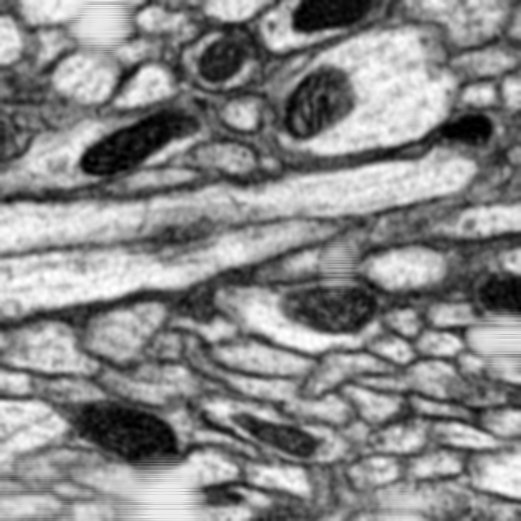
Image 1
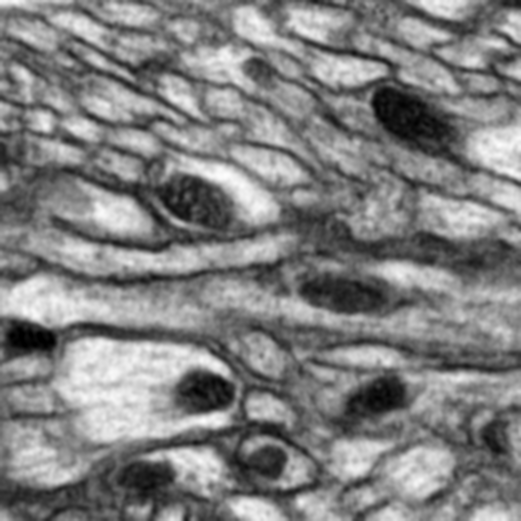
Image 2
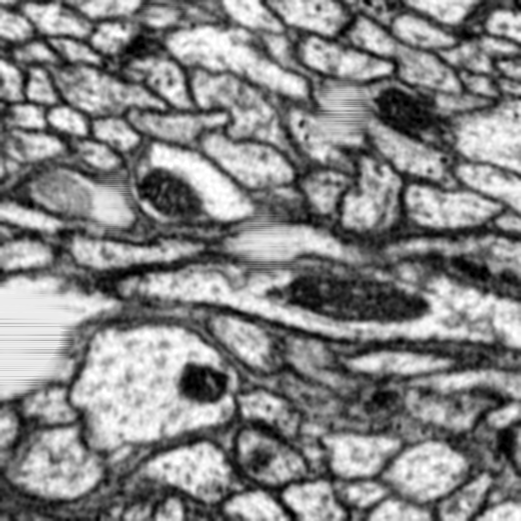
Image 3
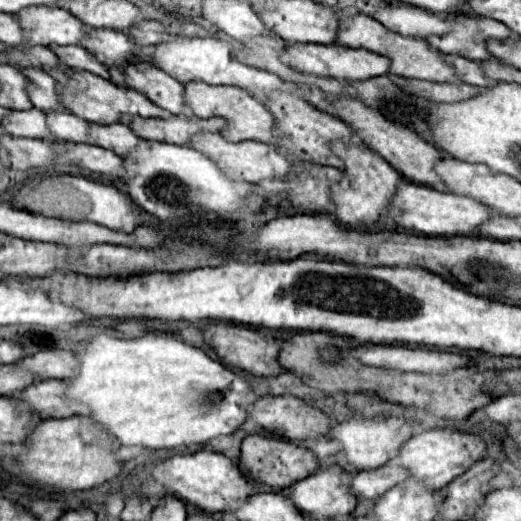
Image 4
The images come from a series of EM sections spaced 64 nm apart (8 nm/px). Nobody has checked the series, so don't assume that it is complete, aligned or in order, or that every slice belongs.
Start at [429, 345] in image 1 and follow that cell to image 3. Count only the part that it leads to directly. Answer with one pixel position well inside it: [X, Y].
[62, 120]

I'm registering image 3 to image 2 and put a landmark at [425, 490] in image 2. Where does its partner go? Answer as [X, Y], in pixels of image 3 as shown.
[420, 494]

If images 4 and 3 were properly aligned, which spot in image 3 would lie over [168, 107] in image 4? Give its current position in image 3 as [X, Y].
[166, 97]

